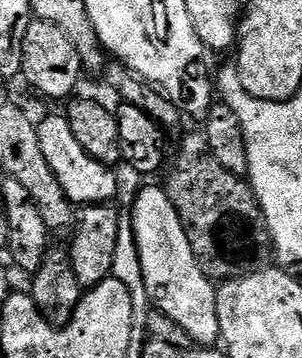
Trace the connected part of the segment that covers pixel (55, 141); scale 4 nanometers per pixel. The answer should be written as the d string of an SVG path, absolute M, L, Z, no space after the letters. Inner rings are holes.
M63 114L48 115L44 120L39 120L36 132L38 145L42 145L42 153L46 157L46 165L58 177L58 185L66 193L66 197L74 205L87 205L89 203L113 202L116 195L116 171L111 167L102 165L74 141L74 132L70 130L67 118Z

